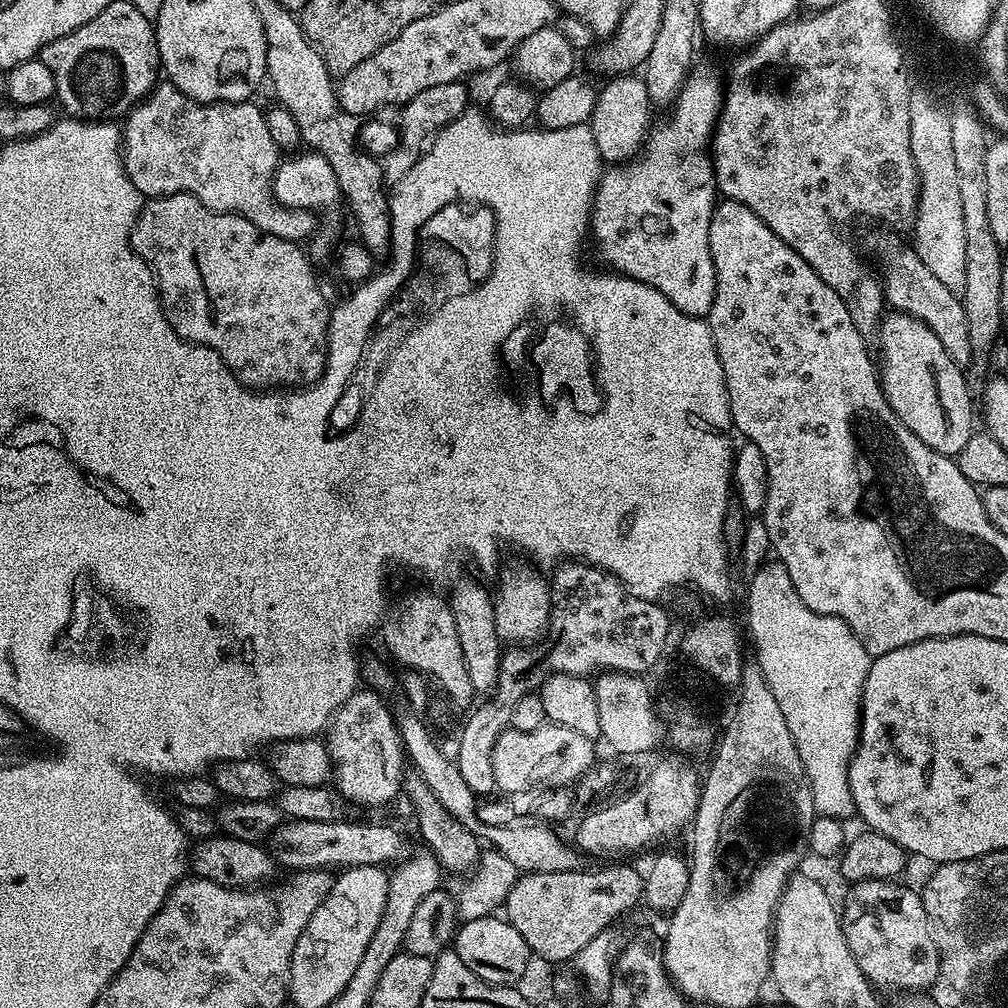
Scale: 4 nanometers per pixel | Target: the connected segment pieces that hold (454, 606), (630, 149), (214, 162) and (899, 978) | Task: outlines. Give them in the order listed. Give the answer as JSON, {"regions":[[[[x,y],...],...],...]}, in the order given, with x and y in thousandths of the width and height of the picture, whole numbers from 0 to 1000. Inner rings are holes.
{"regions":[[[[456,575],[447,591],[444,591],[446,604],[451,611],[458,649],[460,651],[465,675],[471,688],[487,688],[496,674],[496,657],[500,645],[493,629],[490,595],[472,575]]],[[[634,74],[609,75],[600,83],[603,84],[596,86],[591,92],[591,104],[587,110],[585,126],[587,141],[593,145],[596,160],[610,165],[628,158],[638,147],[648,122],[649,104],[642,93],[642,85]]],[[[170,81],[156,82],[155,86],[127,112],[121,123],[121,154],[123,157],[123,168],[133,181],[133,185],[139,189],[140,195],[154,196],[156,194],[172,194],[178,190],[185,190],[188,194],[196,196],[209,210],[232,210],[235,214],[254,216],[261,202],[270,202],[270,175],[274,171],[276,162],[276,148],[272,137],[268,137],[268,129],[262,120],[262,111],[254,108],[250,101],[239,101],[237,103],[197,103],[190,99],[181,89],[177,89]]],[[[850,873],[848,876],[844,878],[845,886],[841,889],[841,894],[838,895],[837,901],[835,897],[835,916],[837,919],[837,930],[839,931],[839,938],[843,938],[843,946],[847,946],[847,954],[851,954],[851,958],[855,962],[855,966],[865,977],[867,977],[870,981],[876,982],[876,980],[894,980],[897,983],[897,986],[904,985],[906,982],[921,982],[921,979],[924,978],[925,975],[930,974],[931,969],[933,968],[933,960],[932,960],[932,946],[931,942],[928,940],[927,931],[924,930],[923,923],[923,915],[920,913],[919,903],[916,901],[916,895],[914,893],[914,886],[912,884],[904,885],[901,881],[896,881],[895,878],[889,877],[893,875],[886,875],[885,873]]]]}

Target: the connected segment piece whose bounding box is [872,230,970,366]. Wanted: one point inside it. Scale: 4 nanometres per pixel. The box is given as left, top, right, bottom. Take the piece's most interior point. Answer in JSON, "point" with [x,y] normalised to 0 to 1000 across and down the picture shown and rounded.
{"point":[901,283]}

